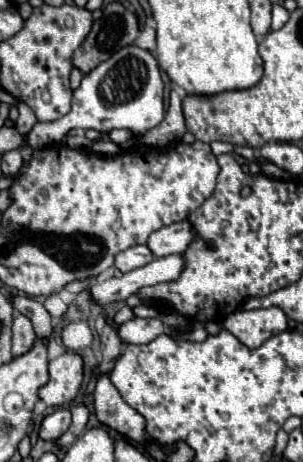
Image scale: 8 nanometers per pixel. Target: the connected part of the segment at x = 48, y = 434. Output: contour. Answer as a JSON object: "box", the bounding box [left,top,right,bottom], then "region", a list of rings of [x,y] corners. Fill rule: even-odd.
{"box":[39,408,71,440],"region":[[[59,408],[41,422],[39,436],[43,440],[57,440],[67,432],[69,426],[71,426],[71,412],[67,408]]]}

